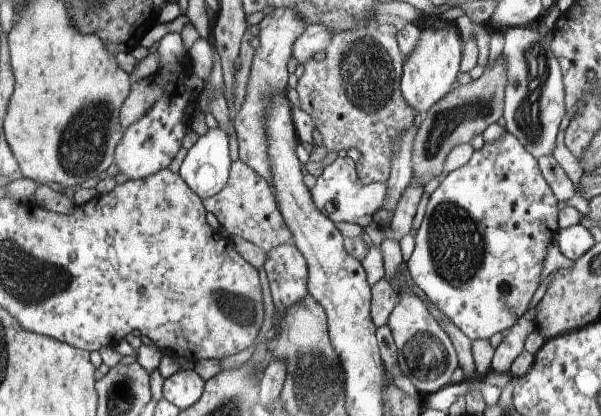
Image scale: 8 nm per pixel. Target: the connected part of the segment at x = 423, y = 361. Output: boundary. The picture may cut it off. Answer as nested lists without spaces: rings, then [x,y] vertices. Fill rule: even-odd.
[[[401,292],[399,304],[388,320],[388,327],[398,347],[400,369],[423,399],[452,384],[455,371],[460,367],[454,341],[417,295]]]

